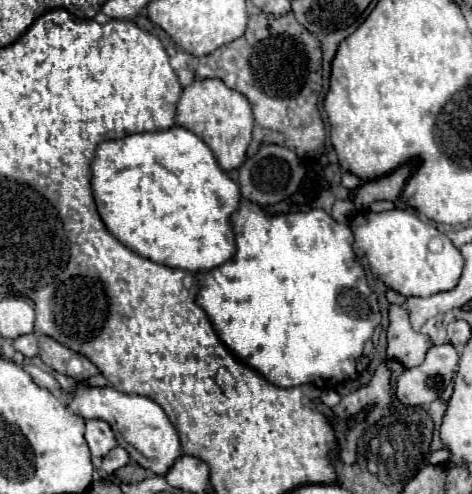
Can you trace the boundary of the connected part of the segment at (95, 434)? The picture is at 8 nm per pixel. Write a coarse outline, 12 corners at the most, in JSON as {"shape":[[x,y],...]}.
{"shape":[[86,420],[86,442],[92,456],[116,448],[108,422]]}

